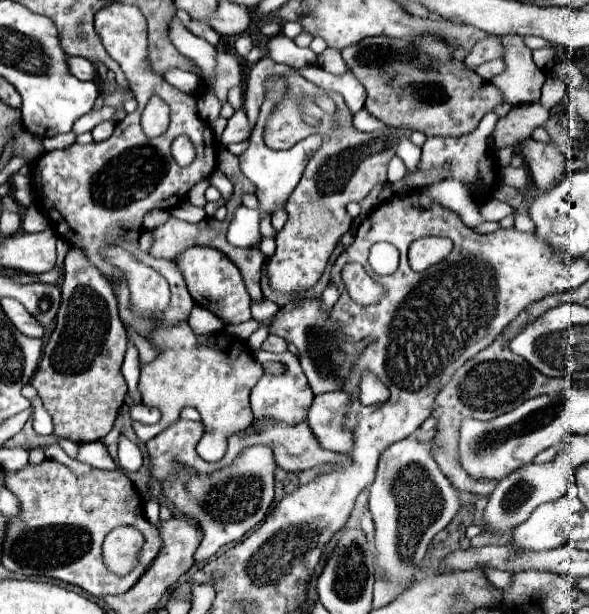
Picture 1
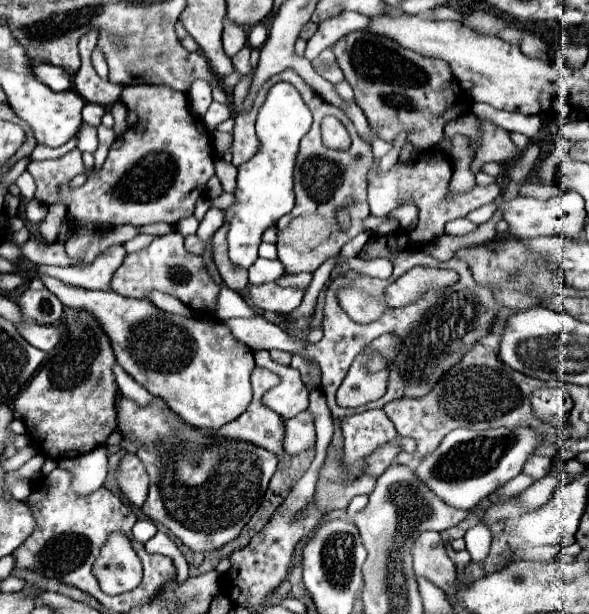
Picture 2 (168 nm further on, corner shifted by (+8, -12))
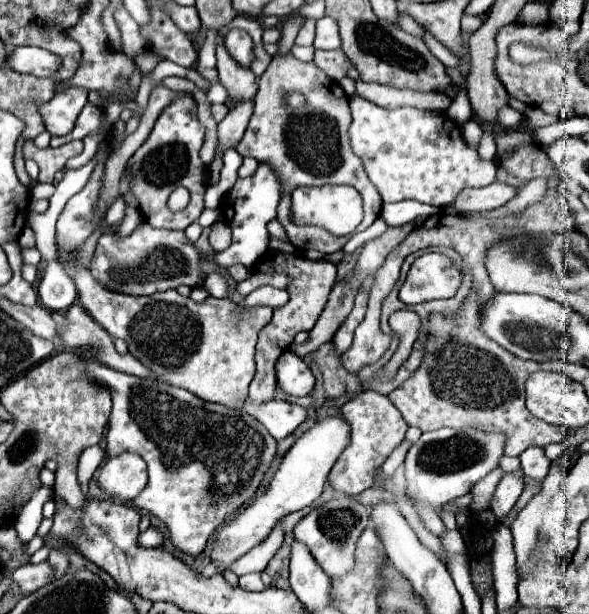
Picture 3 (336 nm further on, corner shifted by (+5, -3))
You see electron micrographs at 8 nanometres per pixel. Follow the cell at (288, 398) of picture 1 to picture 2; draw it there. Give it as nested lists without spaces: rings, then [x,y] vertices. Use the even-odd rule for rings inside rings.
[[[258,350],[254,352],[254,360],[256,366],[268,368],[270,372],[278,374],[282,380],[278,386],[274,386],[272,390],[268,390],[262,396],[262,404],[272,408],[278,416],[282,416],[282,420],[290,420],[292,416],[296,416],[298,412],[308,408],[308,390],[304,386],[304,382],[298,376],[298,370],[290,368],[290,366],[280,366],[276,364],[266,350]]]

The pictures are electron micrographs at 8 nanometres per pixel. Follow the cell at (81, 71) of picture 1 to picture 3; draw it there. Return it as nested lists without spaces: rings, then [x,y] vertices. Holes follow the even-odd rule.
[[[15,47],[11,53],[7,53],[5,65],[17,73],[47,77],[59,67],[59,57],[39,47]]]

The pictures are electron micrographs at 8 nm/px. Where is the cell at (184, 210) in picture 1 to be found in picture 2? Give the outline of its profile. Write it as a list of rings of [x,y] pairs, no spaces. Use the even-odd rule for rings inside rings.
[[[174,230],[170,234],[156,236],[154,242],[142,252],[128,254],[122,266],[112,276],[112,290],[120,296],[132,296],[132,298],[144,298],[150,290],[160,290],[176,296],[196,314],[198,312],[214,314],[216,294],[220,294],[220,284],[216,284],[212,276],[208,276],[208,270],[204,268],[204,258],[188,252],[184,248],[184,240],[180,232]]]

